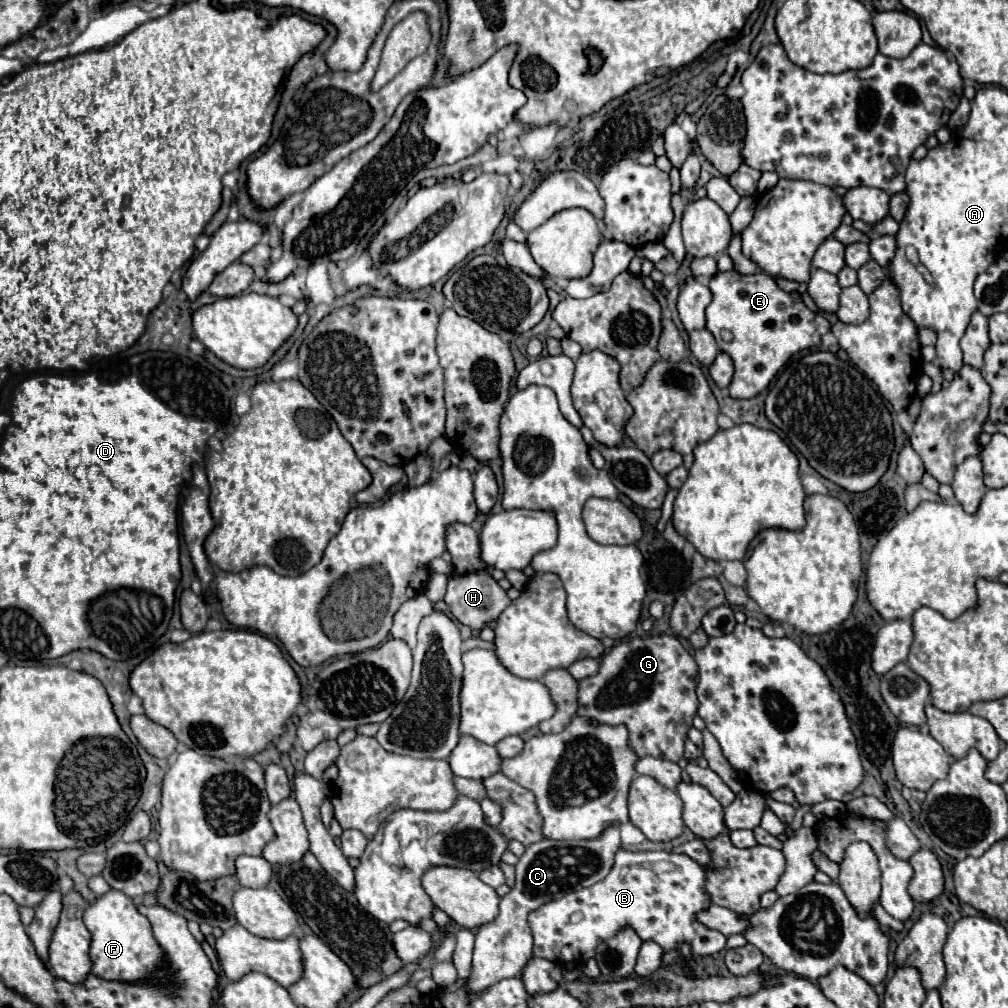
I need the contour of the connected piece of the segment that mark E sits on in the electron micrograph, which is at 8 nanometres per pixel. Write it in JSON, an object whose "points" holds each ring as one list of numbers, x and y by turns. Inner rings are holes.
{"points":[[735,270,715,274,709,288,713,302,707,306,707,330,717,338,719,348,733,358,735,374,729,384,733,398,753,398,763,392,795,352,819,346,821,336,831,328,827,318,811,312,797,292,781,290,777,282,763,272,753,276,741,276],[719,330,731,330,733,340,721,340]]}

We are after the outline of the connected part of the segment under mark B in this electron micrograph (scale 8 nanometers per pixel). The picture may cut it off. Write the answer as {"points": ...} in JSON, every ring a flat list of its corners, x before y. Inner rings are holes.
{"points":[[619,850,615,856,615,866,609,876,589,888,569,892,567,896,547,902,529,914,529,924,533,932,533,956,547,958,551,962,577,962,583,964,593,958,595,948,601,940,615,936,623,926,633,926,643,940,655,940,663,950,677,948,681,942,689,942,693,956,711,956,725,948,725,936,717,930,709,930,695,920,695,912,707,908,709,896,703,890,705,872,687,854,667,854,667,852,627,852]]}

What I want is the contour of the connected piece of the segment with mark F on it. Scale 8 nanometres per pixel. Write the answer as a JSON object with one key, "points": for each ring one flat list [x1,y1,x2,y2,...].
{"points":[[109,890,83,910,83,922,91,932,91,972,105,980,141,982,153,970,163,966,163,950,153,938,149,920,139,914,135,902,119,890]]}

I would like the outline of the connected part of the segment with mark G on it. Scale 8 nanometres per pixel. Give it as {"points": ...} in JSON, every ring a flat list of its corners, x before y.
{"points":[[631,636,601,656,595,676,579,682,577,716,589,718,595,726,627,726,629,748,639,758,653,756,679,762,687,730,699,706,695,686,697,664,677,636]]}

